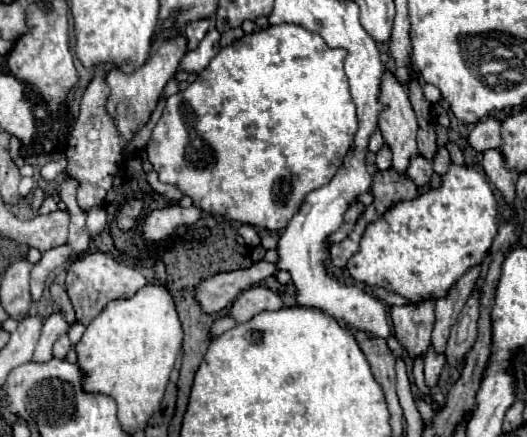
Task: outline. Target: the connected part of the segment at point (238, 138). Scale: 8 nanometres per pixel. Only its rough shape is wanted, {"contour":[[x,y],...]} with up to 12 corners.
{"contour":[[297,24],[167,98],[159,180],[283,230],[357,132],[343,48]]}

